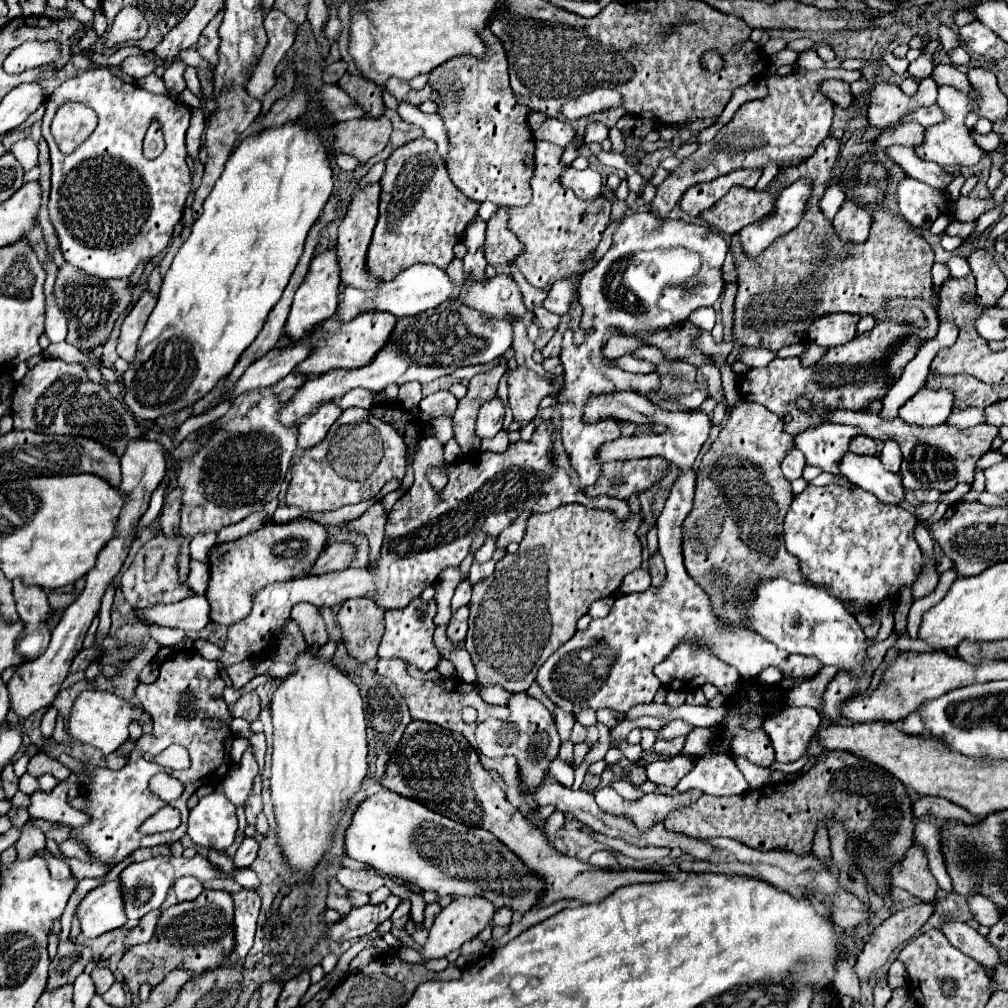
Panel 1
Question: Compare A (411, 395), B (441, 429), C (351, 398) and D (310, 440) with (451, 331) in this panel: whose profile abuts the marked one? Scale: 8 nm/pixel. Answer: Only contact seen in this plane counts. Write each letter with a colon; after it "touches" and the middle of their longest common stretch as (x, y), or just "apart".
A: touches (411, 381)
B: apart
C: touches (357, 387)
D: touches (316, 408)

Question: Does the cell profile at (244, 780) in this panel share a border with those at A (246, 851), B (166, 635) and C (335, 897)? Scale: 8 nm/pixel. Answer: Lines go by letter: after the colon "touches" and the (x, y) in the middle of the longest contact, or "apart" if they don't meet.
A: apart
B: apart
C: apart

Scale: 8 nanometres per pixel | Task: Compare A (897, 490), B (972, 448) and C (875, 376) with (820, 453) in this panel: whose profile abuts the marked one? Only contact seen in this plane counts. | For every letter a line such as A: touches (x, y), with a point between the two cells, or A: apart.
A: touches (839, 461)
B: touches (845, 424)
C: touches (808, 428)

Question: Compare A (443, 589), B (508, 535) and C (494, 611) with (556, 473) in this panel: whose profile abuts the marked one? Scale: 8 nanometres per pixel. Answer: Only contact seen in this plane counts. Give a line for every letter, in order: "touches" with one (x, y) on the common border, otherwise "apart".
A: touches (442, 571)
B: touches (513, 521)
C: touches (561, 506)

